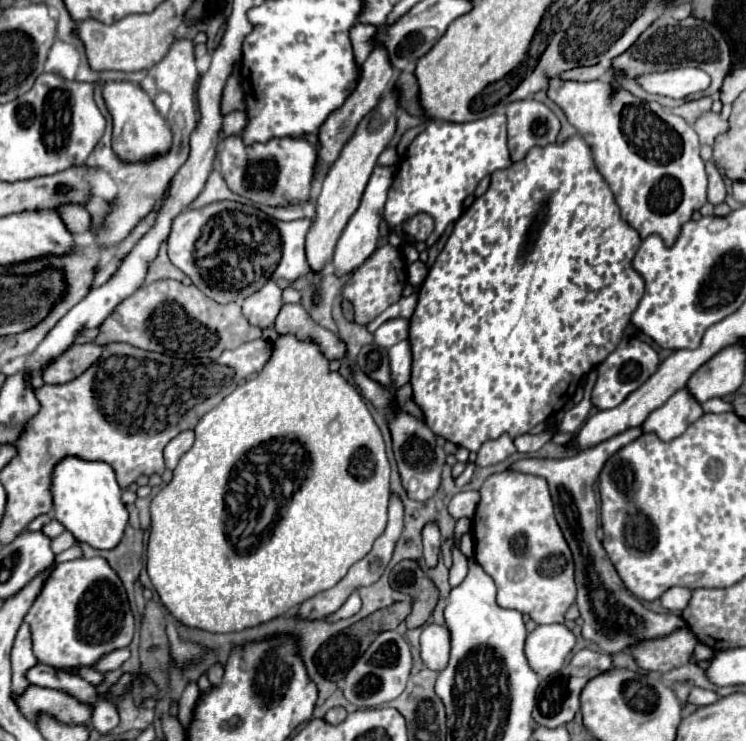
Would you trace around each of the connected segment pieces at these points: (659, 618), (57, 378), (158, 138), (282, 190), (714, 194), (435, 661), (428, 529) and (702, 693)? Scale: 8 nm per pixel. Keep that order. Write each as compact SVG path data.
M640 428L626 430L594 448L582 450L574 454L572 458L560 458L560 460L536 460L536 458L524 458L512 464L512 470L520 470L526 474L536 474L548 480L556 520L558 526L574 554L574 580L576 580L576 606L580 610L582 618L582 638L596 644L596 648L608 656L630 652L630 646L636 646L644 640L664 638L670 636L674 630L686 628L684 618L678 614L656 614L646 610L622 584L618 578L612 562L608 560L608 554L604 552L600 540L596 538L598 528L598 516L596 516L596 498L594 498L594 484L598 480L598 474L602 472L602 464L610 454L616 454L622 446L636 440L642 434Z
M94 342L90 344L74 344L58 362L50 362L46 370L42 370L42 380L46 384L64 384L80 376L84 370L88 370L102 354L102 348Z
M106 82L102 88L102 98L108 106L108 112L114 120L114 134L112 134L112 148L114 152L126 160L136 162L150 158L154 154L162 154L170 150L172 144L172 132L168 122L160 116L150 96L140 88L140 84L132 82Z
M242 136L224 138L220 152L220 172L228 188L256 204L284 206L292 200L308 200L314 182L316 148L302 138L272 138L266 144L244 144Z
M706 162L706 172L708 172L708 202L722 204L726 198L726 184L724 178L720 176L718 168L712 162Z
M430 624L422 630L420 636L420 656L428 670L442 672L446 668L450 654L450 634L446 626Z
M428 522L422 528L422 542L424 542L424 566L432 568L438 562L438 554L440 554L440 544L442 544L442 536L438 530L436 522Z
M692 688L690 696L688 696L688 702L694 704L694 706L708 706L708 704L714 704L718 700L718 696L710 690L702 690L702 688Z

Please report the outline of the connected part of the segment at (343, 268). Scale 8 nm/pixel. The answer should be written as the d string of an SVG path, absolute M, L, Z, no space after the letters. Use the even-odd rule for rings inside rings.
M378 166L368 184L366 184L366 190L364 190L364 196L362 196L362 202L358 206L358 210L354 212L354 216L348 220L338 244L336 244L336 252L334 252L334 274L340 278L340 276L346 276L350 272L354 272L358 266L362 266L362 262L376 250L378 246L378 238L380 238L380 220L382 220L382 212L384 212L384 204L386 204L386 196L388 196L388 188L394 180L394 170L392 168L384 168L384 166Z

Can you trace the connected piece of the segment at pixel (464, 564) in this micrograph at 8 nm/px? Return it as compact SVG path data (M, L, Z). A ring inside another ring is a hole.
M452 548L452 558L454 562L450 566L450 586L458 586L468 574L468 558L458 548Z

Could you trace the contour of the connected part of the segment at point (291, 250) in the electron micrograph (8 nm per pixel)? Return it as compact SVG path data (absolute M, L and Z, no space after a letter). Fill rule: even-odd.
M228 200L212 202L200 210L184 210L178 218L174 218L168 238L168 256L170 262L190 276L192 284L208 298L228 304L254 294L268 282L268 278L286 278L294 282L296 278L310 274L304 256L304 238L308 228L310 220L306 218L280 222L254 206L242 206ZM208 220L216 224L210 226L210 246L196 246Z

